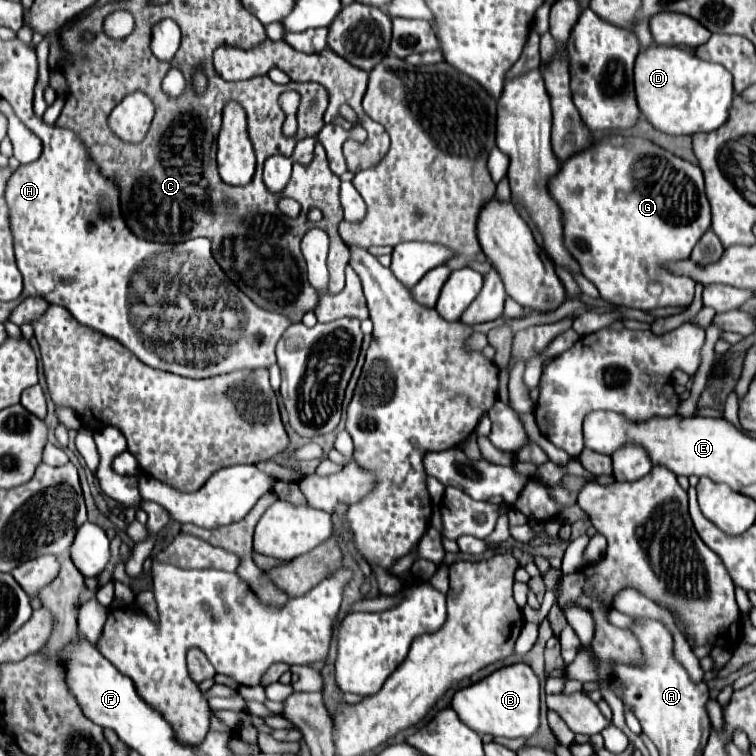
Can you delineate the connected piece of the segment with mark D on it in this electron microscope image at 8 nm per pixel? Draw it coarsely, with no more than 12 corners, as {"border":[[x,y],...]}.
{"border":[[677,46],[635,60],[637,106],[669,134],[713,132],[735,96],[723,66]]}

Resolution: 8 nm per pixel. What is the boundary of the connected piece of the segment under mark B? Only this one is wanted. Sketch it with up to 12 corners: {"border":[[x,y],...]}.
{"border":[[517,662],[457,690],[451,708],[479,736],[529,738],[541,684]]}

